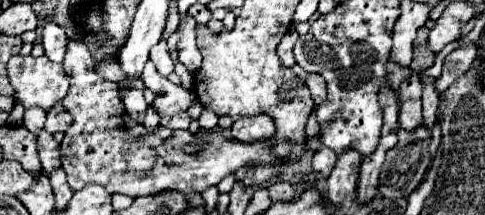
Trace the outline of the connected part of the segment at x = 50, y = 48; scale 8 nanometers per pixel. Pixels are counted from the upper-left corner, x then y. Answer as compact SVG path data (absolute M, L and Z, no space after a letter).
M49 21L49 23L43 27L41 43L43 43L45 55L47 55L53 63L63 63L65 47L67 47L67 35L65 35L65 31L63 31L55 21Z

